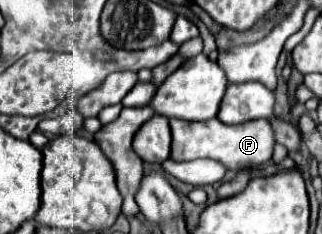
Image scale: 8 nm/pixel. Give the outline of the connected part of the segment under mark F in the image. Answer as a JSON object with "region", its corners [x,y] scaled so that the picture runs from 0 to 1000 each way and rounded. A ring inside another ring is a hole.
{"region":[[[677,504],[640,521],[584,521],[584,513],[528,513],[534,556],[534,684],[609,684],[658,675],[702,709],[702,726],[752,726],[776,709],[826,701],[845,675],[851,564],[832,513],[783,513],[752,530],[689,530]]]}

